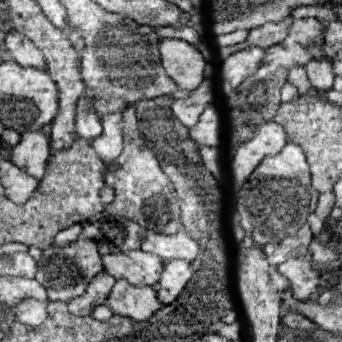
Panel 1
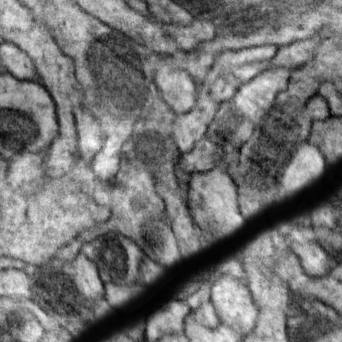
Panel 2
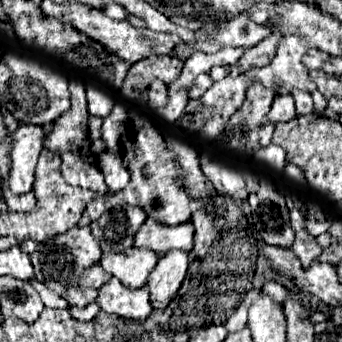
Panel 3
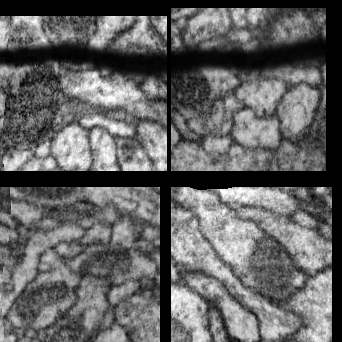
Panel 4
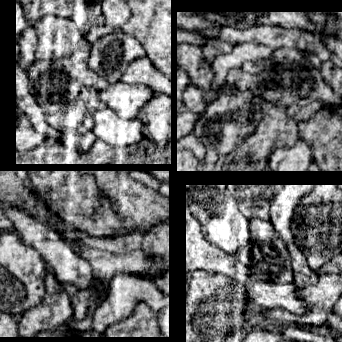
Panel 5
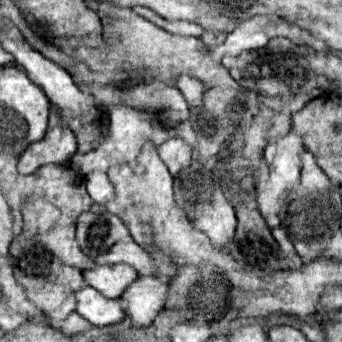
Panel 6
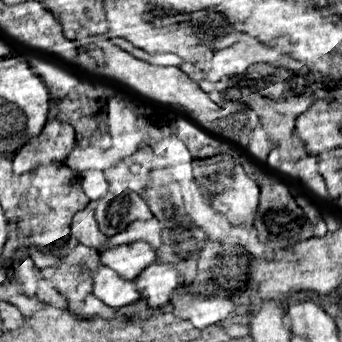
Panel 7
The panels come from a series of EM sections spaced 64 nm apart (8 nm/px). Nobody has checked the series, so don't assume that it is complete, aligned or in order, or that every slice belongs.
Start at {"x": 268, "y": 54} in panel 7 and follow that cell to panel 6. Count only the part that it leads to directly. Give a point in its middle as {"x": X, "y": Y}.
{"x": 251, "y": 36}

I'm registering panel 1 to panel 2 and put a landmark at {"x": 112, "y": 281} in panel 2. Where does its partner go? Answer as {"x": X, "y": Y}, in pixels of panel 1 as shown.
{"x": 109, "y": 253}

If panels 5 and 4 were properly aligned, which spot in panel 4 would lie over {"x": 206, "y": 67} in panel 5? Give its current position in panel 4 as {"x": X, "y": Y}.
{"x": 21, "y": 249}

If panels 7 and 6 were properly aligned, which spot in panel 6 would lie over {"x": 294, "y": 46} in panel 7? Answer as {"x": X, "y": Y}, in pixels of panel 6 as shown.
{"x": 313, "y": 23}

